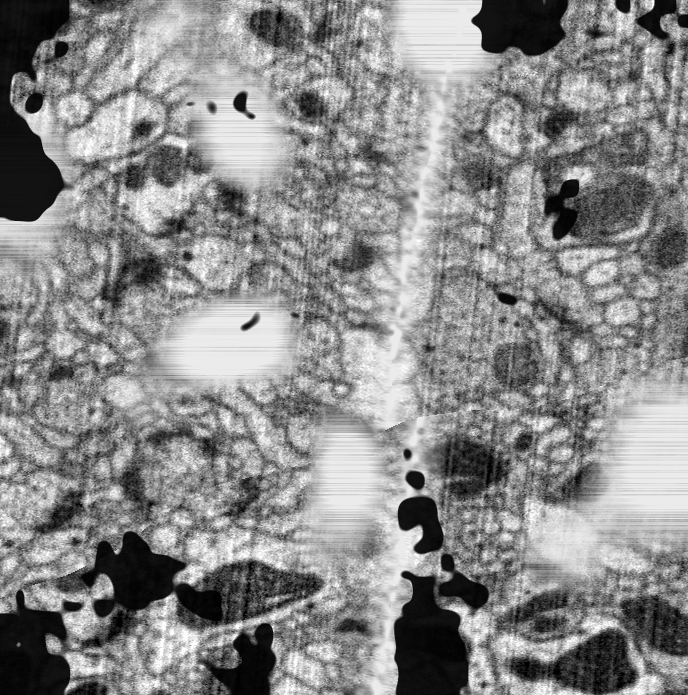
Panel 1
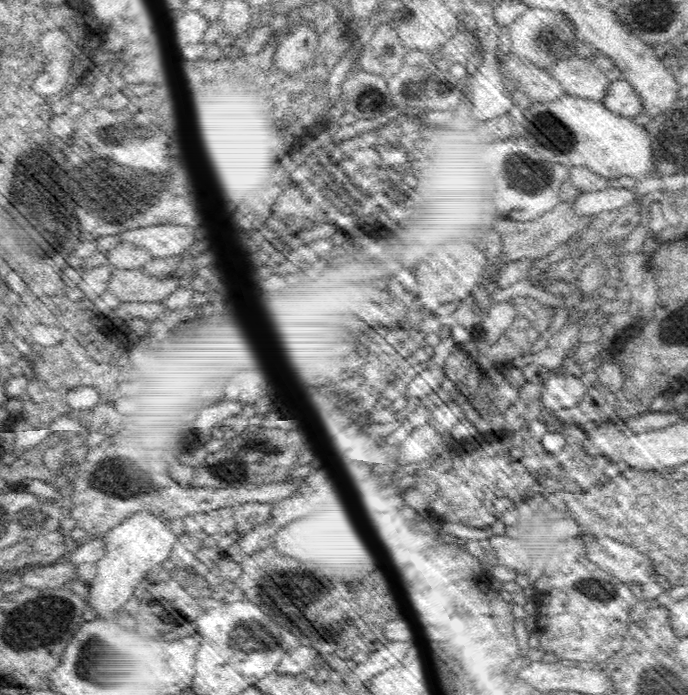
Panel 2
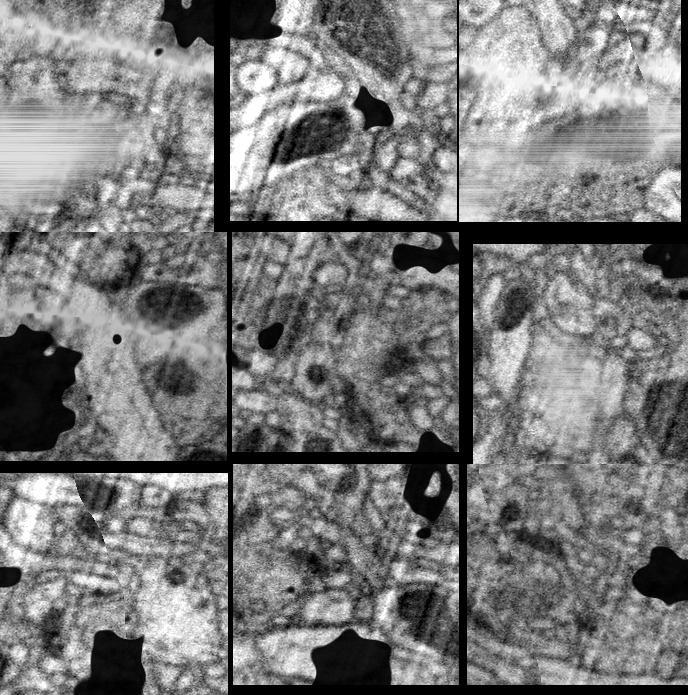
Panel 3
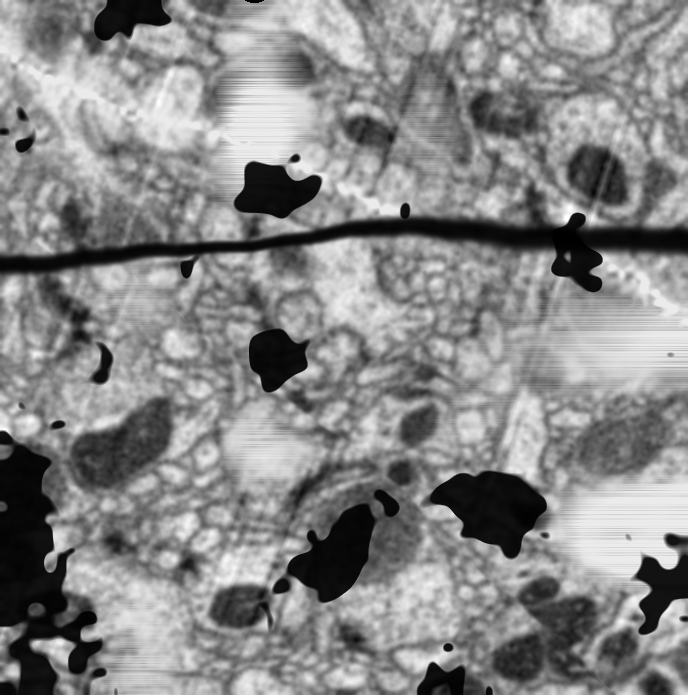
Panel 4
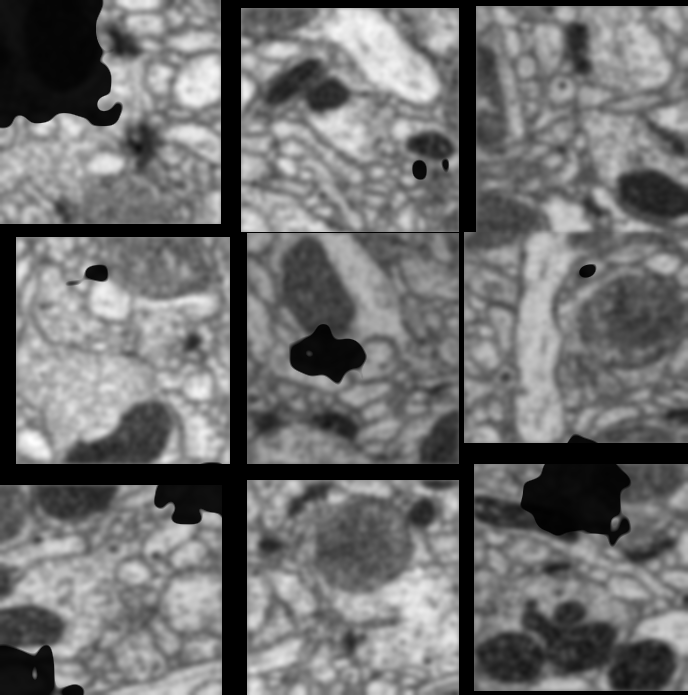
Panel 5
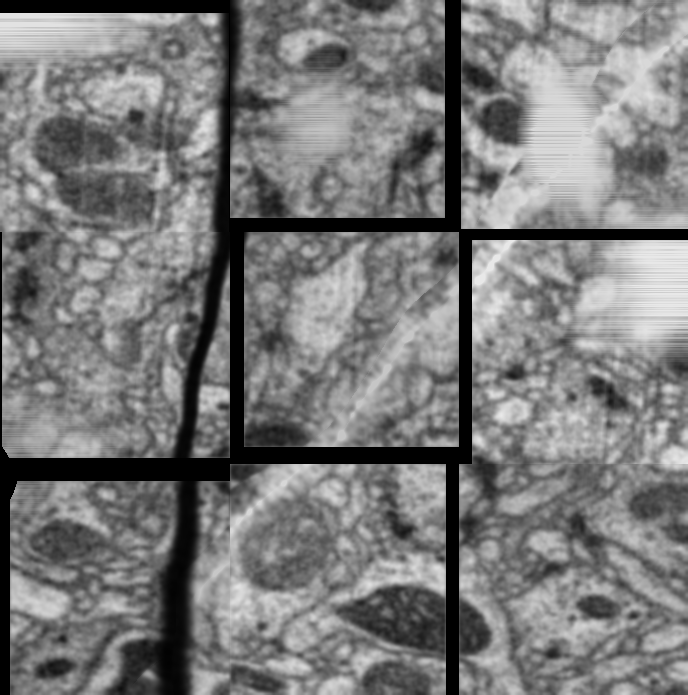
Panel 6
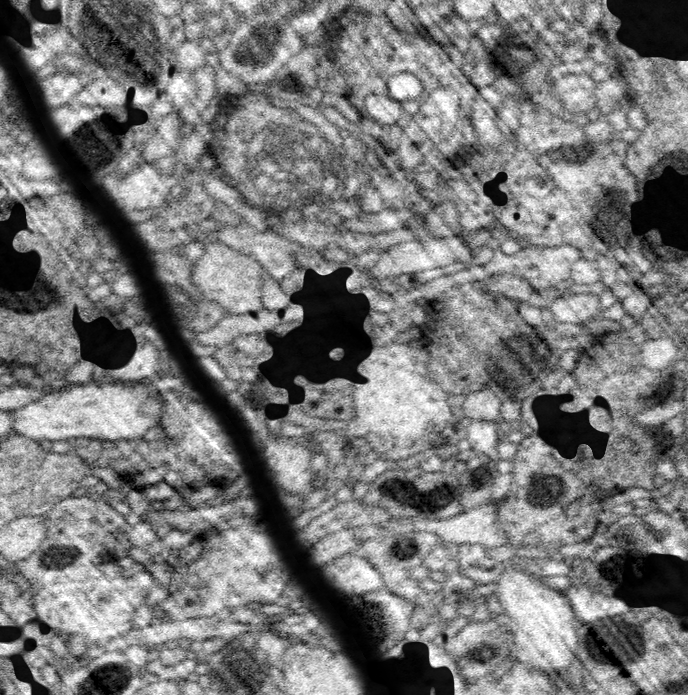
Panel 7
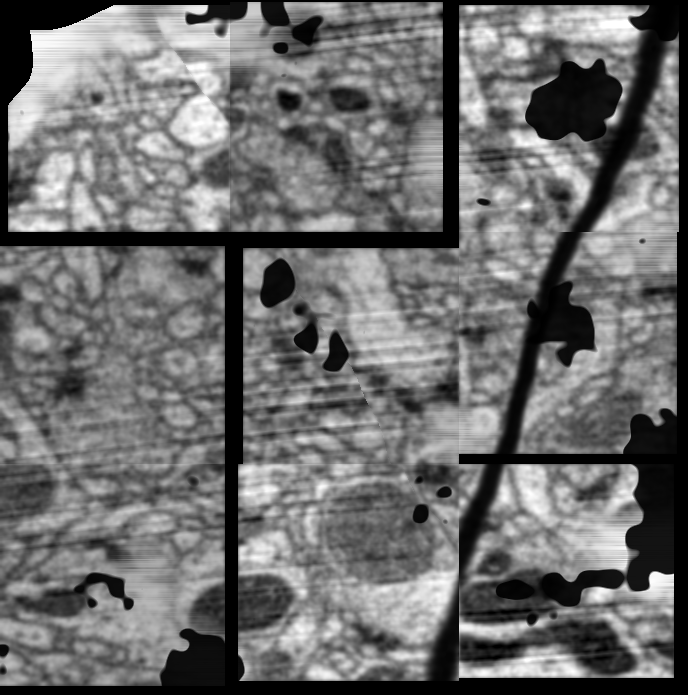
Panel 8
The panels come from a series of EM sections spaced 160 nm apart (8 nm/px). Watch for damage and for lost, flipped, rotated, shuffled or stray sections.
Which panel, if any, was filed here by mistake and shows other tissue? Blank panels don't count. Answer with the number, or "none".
none

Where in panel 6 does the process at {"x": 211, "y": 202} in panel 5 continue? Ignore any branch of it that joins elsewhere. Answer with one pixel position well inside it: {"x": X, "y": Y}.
{"x": 465, "y": 211}

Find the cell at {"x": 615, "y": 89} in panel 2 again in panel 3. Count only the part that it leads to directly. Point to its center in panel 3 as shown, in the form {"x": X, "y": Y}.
{"x": 254, "y": 78}

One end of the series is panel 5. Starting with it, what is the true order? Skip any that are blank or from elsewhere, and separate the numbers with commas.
5, 4, 8, 6, 1, 2, 7, 3

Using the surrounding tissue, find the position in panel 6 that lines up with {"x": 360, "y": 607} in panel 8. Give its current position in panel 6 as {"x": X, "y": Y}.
{"x": 301, "y": 620}

